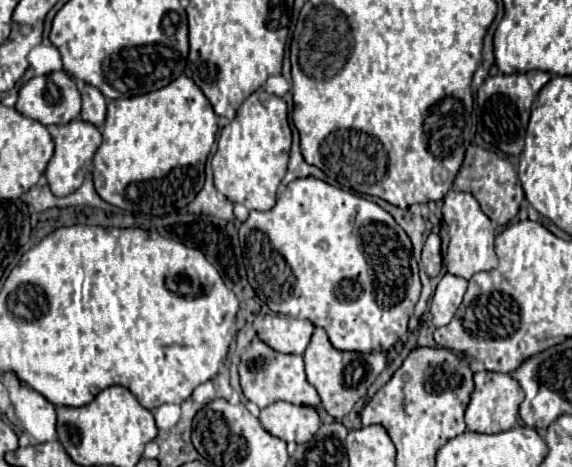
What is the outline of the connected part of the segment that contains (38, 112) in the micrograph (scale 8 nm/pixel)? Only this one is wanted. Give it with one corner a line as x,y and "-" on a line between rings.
52,72
46,76
30,78
22,88
16,102
16,110
26,118
32,118
44,126
48,124
68,124
80,114
80,92
74,80
66,72

